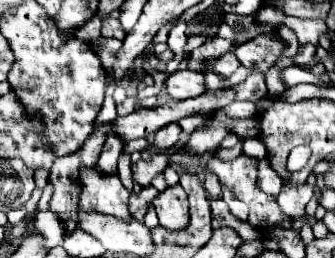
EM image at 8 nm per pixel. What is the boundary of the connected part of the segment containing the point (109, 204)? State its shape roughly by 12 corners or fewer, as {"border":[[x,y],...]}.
{"border":[[82,170],[84,210],[130,218],[118,176]]}

